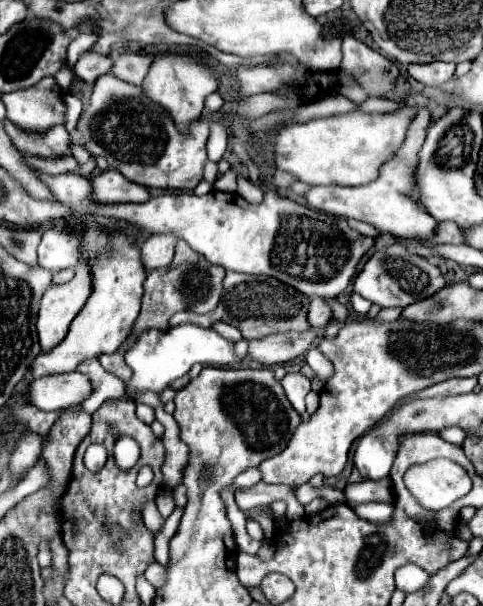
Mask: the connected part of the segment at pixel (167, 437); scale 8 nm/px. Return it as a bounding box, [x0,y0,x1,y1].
[139,394,189,488]

